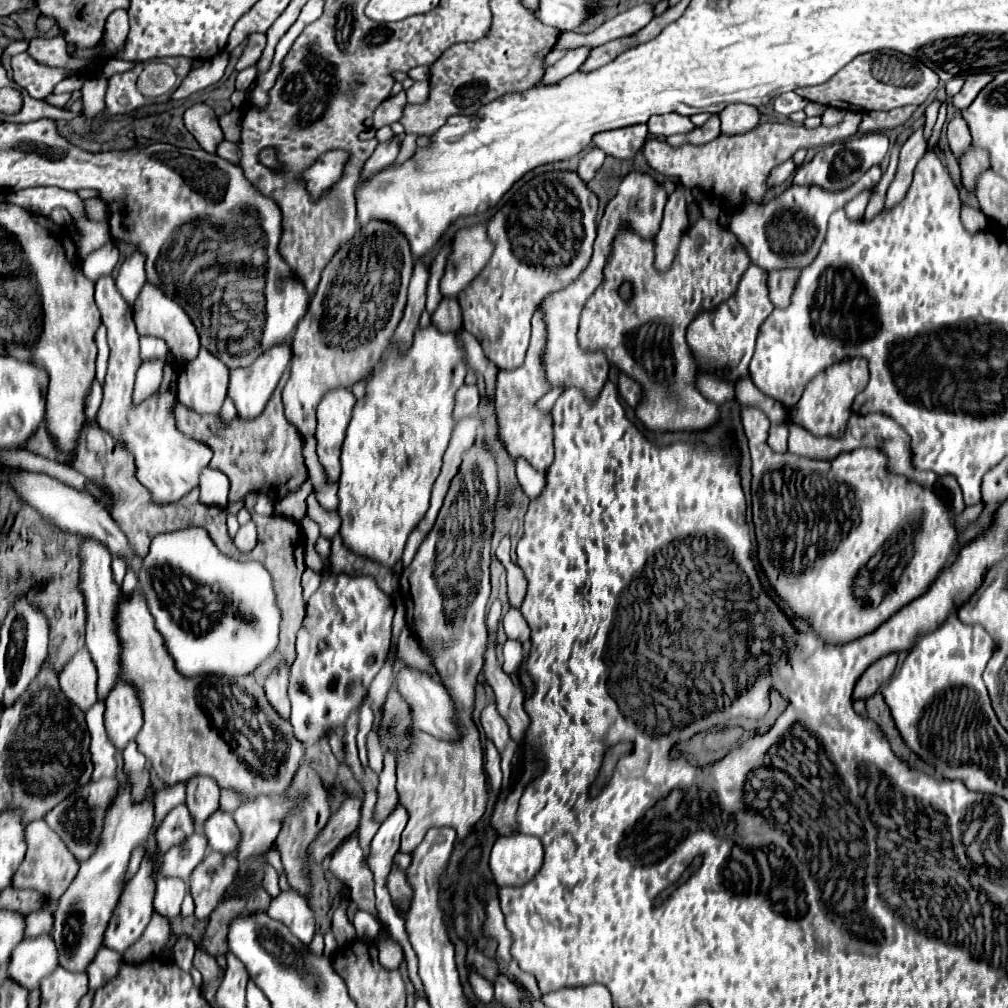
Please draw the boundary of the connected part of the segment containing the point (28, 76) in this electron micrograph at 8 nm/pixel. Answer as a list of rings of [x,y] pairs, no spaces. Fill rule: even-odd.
[[[28,52],[12,58],[12,72],[14,82],[36,100],[44,100],[46,96],[50,96],[54,86],[66,76],[66,72],[60,68],[38,64],[32,56],[28,56]]]

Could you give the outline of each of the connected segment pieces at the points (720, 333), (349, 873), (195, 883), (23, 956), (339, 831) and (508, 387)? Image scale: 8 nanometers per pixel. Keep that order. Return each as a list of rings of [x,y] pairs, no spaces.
[[[754,264],[744,272],[742,280],[738,284],[736,293],[728,302],[720,304],[712,312],[700,312],[696,320],[688,326],[688,344],[692,352],[696,354],[700,366],[704,370],[724,368],[728,374],[724,374],[726,380],[738,380],[748,376],[748,364],[754,354],[754,342],[760,324],[770,316],[774,310],[770,298],[768,298],[768,276],[762,268],[756,268]]]
[[[352,836],[334,852],[330,870],[350,888],[350,898],[358,904],[358,908],[364,908],[366,912],[374,912],[374,916],[378,916],[374,906],[372,872],[364,862],[364,852],[358,846],[356,836]]]
[[[210,852],[192,872],[190,896],[194,900],[194,916],[198,920],[208,918],[212,910],[220,904],[224,888],[236,878],[238,860],[234,856],[224,856]]]
[[[38,936],[32,940],[22,940],[8,962],[6,978],[24,986],[26,990],[34,990],[40,986],[40,980],[52,974],[58,966],[58,952],[52,944],[50,936]]]
[[[350,796],[342,802],[338,816],[332,816],[324,832],[316,838],[316,844],[312,846],[312,860],[322,862],[328,858],[348,836],[352,836],[358,830],[360,824],[360,808],[362,800],[356,796]]]
[[[538,306],[532,318],[532,338],[526,360],[520,368],[510,372],[498,372],[496,386],[496,420],[498,420],[498,438],[504,444],[504,450],[512,460],[526,458],[534,470],[548,470],[554,460],[554,434],[552,434],[552,416],[536,406],[536,402],[550,390],[544,372],[544,348],[546,348],[546,320],[544,312]]]

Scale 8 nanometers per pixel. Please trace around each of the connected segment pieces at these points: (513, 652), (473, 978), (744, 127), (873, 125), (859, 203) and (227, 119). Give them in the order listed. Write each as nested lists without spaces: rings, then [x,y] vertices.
[[[506,640],[504,642],[504,664],[502,664],[502,670],[506,674],[510,674],[518,664],[520,664],[520,652],[522,652],[522,646],[516,644],[514,640]]]
[[[470,969],[468,973],[468,984],[476,996],[476,1000],[490,1004],[494,1000],[494,988],[492,982],[486,980],[482,975],[478,974],[474,969]]]
[[[728,104],[720,112],[722,134],[744,134],[758,126],[760,112],[750,104]]]
[[[904,106],[904,108],[896,108],[896,110],[888,110],[888,112],[864,112],[860,130],[890,130],[896,128],[900,124],[904,124],[912,112],[916,110],[916,106]]]
[[[864,190],[862,194],[858,194],[854,200],[850,200],[846,206],[844,206],[844,212],[850,220],[862,220],[864,218],[864,208],[870,200],[870,190]]]
[[[232,108],[230,112],[226,112],[220,118],[220,126],[224,130],[226,140],[238,142],[238,138],[240,138],[240,122],[242,122],[242,110],[240,108]]]

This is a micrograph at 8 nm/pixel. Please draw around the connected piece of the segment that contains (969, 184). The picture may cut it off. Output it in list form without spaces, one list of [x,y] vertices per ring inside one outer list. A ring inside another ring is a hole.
[[[970,146],[964,156],[960,156],[960,170],[962,170],[962,186],[968,194],[976,194],[978,176],[990,168],[990,156],[986,150]]]

